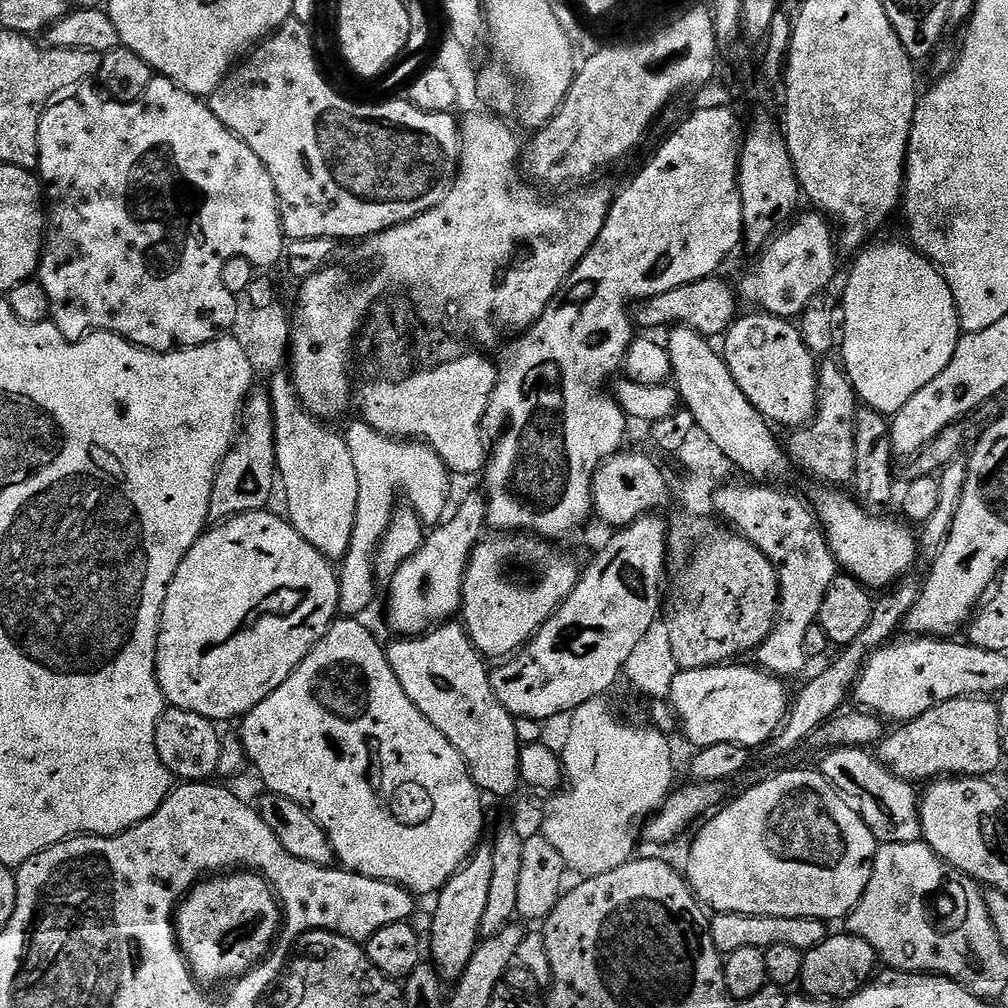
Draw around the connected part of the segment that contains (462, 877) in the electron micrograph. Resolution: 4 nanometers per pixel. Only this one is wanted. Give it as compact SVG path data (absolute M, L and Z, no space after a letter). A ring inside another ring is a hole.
M481 846L473 852L471 858L459 868L446 886L441 888L435 897L436 908L431 909L433 916L433 930L430 935L432 942L431 963L436 965L440 979L445 982L455 982L462 978L470 958L476 952L480 943L480 927L482 926L482 913L486 911L486 901L490 894L490 881L494 874L494 858L492 849Z

